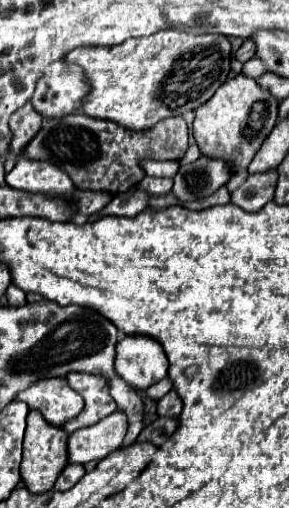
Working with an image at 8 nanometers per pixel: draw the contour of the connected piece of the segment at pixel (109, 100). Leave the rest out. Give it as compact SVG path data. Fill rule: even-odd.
M161 30L145 38L129 38L119 46L81 46L67 54L67 62L85 68L91 94L83 100L83 112L93 118L113 120L131 130L145 130L169 116L183 116L205 104L231 72L231 44L221 34L191 34L181 30Z

